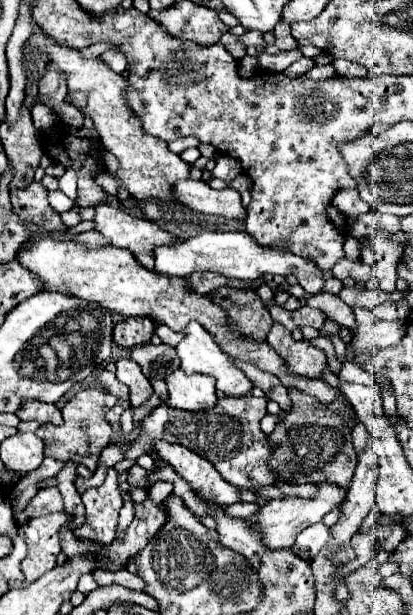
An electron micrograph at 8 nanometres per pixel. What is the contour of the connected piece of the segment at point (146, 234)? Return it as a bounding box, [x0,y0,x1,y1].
[94,204,176,272]

